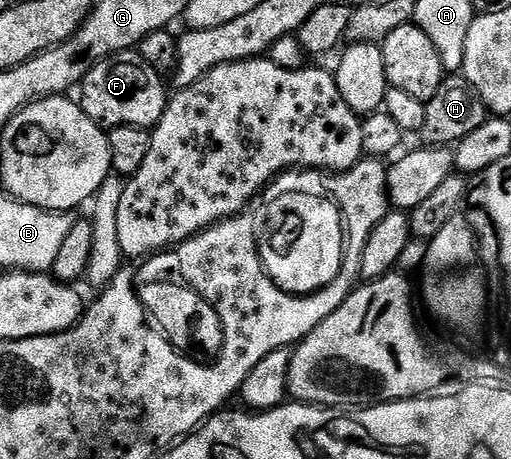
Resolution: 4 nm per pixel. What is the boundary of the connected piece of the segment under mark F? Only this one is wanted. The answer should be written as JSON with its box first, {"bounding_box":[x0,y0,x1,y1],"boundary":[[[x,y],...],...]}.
{"bounding_box":[81,50,169,129],"boundary":[[[138,50],[118,51],[91,64],[83,76],[81,106],[94,123],[104,129],[133,125],[144,129],[154,128],[167,107],[169,90],[163,84],[164,76],[139,56]]]}

